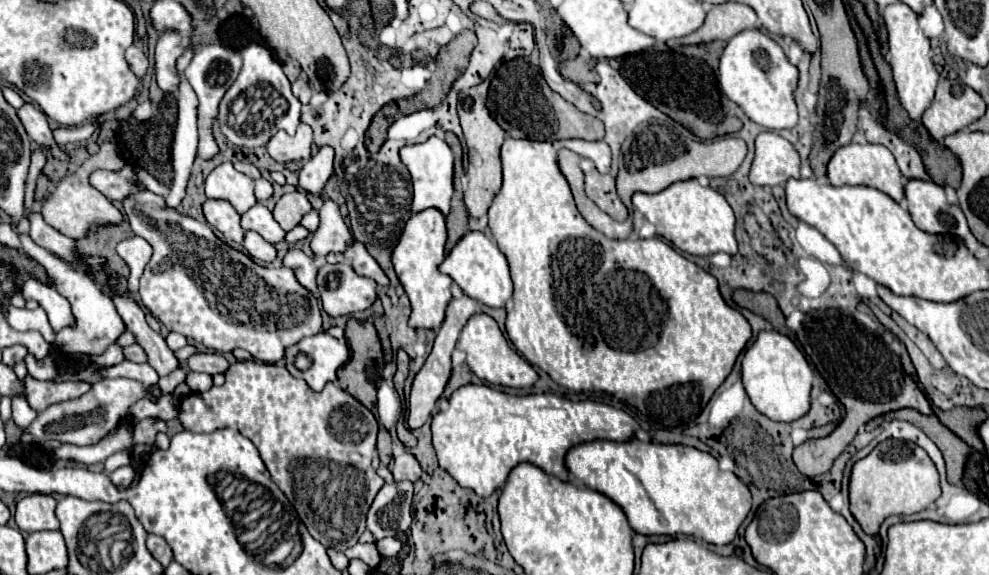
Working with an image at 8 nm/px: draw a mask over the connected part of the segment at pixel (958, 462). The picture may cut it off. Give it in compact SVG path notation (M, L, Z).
M898 409L886 415L888 419L904 419L910 421L912 425L920 427L942 451L944 461L946 461L946 477L948 483L952 485L960 485L962 481L962 473L964 473L964 461L970 453L970 447L956 437L952 431L948 431L948 427L944 427L936 415L922 415L916 409Z

